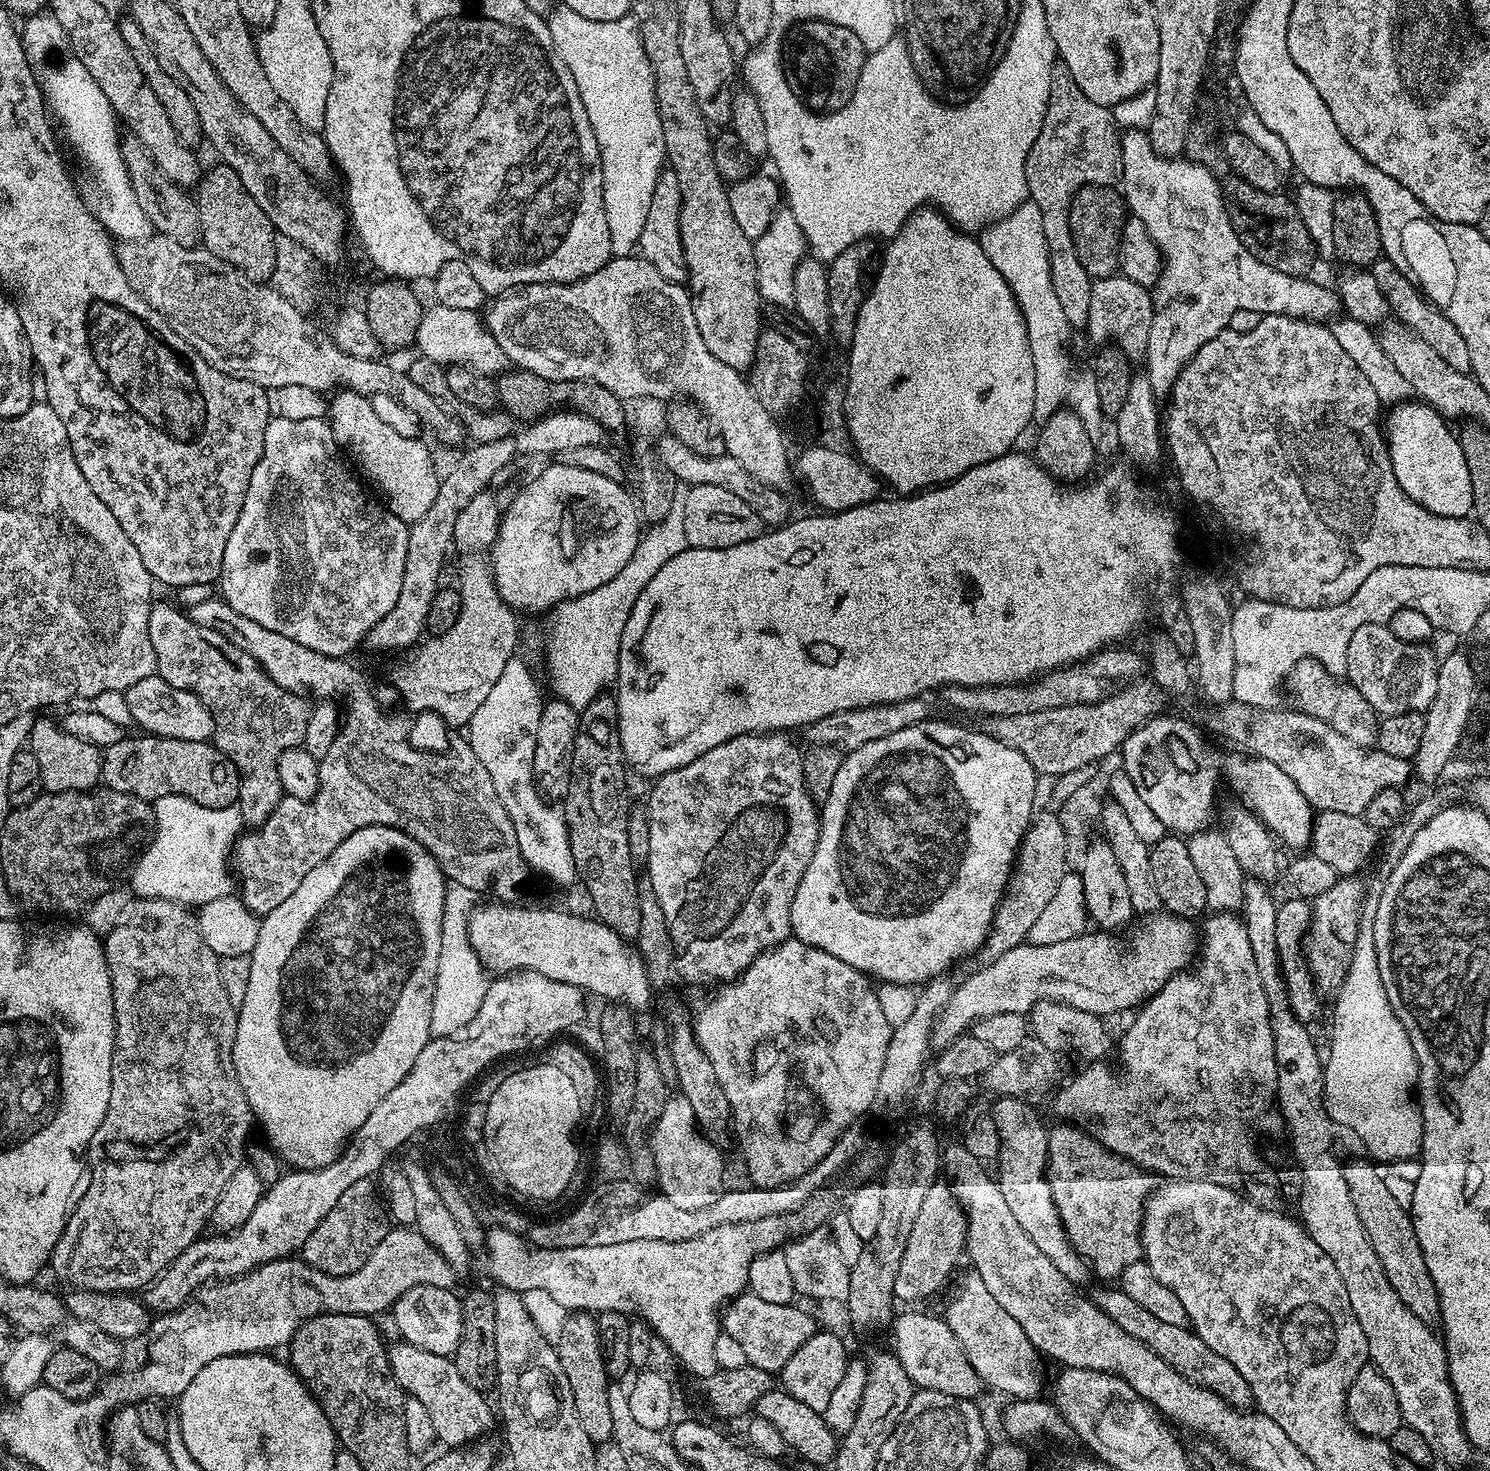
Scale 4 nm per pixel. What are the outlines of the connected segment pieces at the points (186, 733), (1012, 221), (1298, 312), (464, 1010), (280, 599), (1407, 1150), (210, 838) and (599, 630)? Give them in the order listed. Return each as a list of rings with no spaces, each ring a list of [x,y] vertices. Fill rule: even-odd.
[[[153,674],[142,678],[142,682],[134,682],[134,686],[123,693],[132,724],[140,727],[137,729],[141,733],[162,738],[182,738],[186,742],[211,741],[214,718],[208,707],[193,692],[178,690],[161,676]]]
[[[1022,203],[1009,216],[989,224],[979,233],[978,239],[986,258],[994,262],[994,270],[1006,278],[1024,315],[1030,354],[1034,358],[1034,417],[1040,422],[1049,420],[1065,407],[1075,369],[1068,353],[1070,327],[1066,314],[1062,314],[1058,294],[1054,294],[1054,282],[1050,282],[1050,258],[1046,234],[1042,234],[1042,213],[1036,204]]]
[[[1140,130],[1125,131],[1120,137],[1120,149],[1122,150],[1122,185],[1124,184],[1124,188],[1122,187],[1122,195],[1127,211],[1131,215],[1138,217],[1142,222],[1142,226],[1146,226],[1146,230],[1150,234],[1152,241],[1160,247],[1160,255],[1163,260],[1158,282],[1151,289],[1152,321],[1150,322],[1150,338],[1148,339],[1148,350],[1146,353],[1146,359],[1148,359],[1146,375],[1156,397],[1164,398],[1171,393],[1178,374],[1190,362],[1190,358],[1194,358],[1194,354],[1198,354],[1198,350],[1202,346],[1206,346],[1206,342],[1210,342],[1210,338],[1214,338],[1219,332],[1225,331],[1228,328],[1230,318],[1234,318],[1234,314],[1238,310],[1250,310],[1258,306],[1258,311],[1261,316],[1293,316],[1299,320],[1314,320],[1317,322],[1331,321],[1341,311],[1340,298],[1331,287],[1330,289],[1323,288],[1322,285],[1315,284],[1312,278],[1301,278],[1282,274],[1278,270],[1274,270],[1274,266],[1270,266],[1266,262],[1254,258],[1254,254],[1250,254],[1250,250],[1246,250],[1246,246],[1242,246],[1242,242],[1238,238],[1238,234],[1234,230],[1234,226],[1228,217],[1228,206],[1224,202],[1221,181],[1212,176],[1210,169],[1196,165],[1194,162],[1185,158],[1159,156],[1154,150],[1152,143],[1148,140],[1147,135]]]
[[[449,883],[442,910],[442,951],[438,954],[438,978],[434,982],[434,998],[430,1006],[432,1036],[452,1036],[462,1030],[478,1014],[482,998],[490,983],[484,963],[474,954],[468,937],[468,915],[477,907],[478,893],[467,886]]]
[[[279,414],[273,415],[266,426],[262,458],[258,458],[258,466],[254,466],[254,474],[250,474],[250,486],[246,486],[242,514],[238,514],[238,522],[234,522],[234,530],[230,530],[230,539],[226,541],[226,554],[222,554],[222,570],[218,581],[219,595],[230,607],[238,610],[238,614],[243,614],[245,618],[258,622],[258,626],[266,626],[266,630],[274,630],[274,634],[294,638],[294,642],[302,646],[310,646],[310,650],[318,650],[318,654],[341,658],[347,657],[349,655],[347,652],[354,651],[356,646],[358,648],[370,629],[378,622],[382,622],[382,618],[386,618],[390,610],[394,610],[394,602],[398,602],[398,593],[402,591],[402,574],[406,570],[406,546],[410,527],[402,518],[395,516],[379,499],[371,500],[364,493],[363,486],[365,485],[357,479],[346,460],[346,465],[344,465],[343,459],[345,460],[342,449],[336,445],[336,439],[327,419],[298,418],[295,420]]]
[[[1369,891],[1364,897],[1363,911],[1360,913],[1360,937],[1356,940],[1356,945],[1352,951],[1352,961],[1350,962],[1350,970],[1346,974],[1346,978],[1342,982],[1339,992],[1335,993],[1334,1000],[1336,1005],[1332,1008],[1332,1045],[1329,1046],[1328,1052],[1326,1048],[1326,1059],[1324,1060],[1324,1106],[1328,1110],[1328,1117],[1332,1119],[1333,1125],[1349,1128],[1358,1139],[1364,1143],[1364,1148],[1369,1152],[1367,1155],[1373,1161],[1380,1160],[1408,1160],[1419,1157],[1424,1147],[1424,1120],[1420,1117],[1420,1109],[1417,1101],[1408,1091],[1413,1091],[1414,1085],[1418,1080],[1418,1069],[1416,1066],[1416,1055],[1414,1054],[1414,1046],[1410,1046],[1410,1038],[1406,1034],[1406,1030],[1402,1026],[1402,1022],[1398,1022],[1398,1018],[1394,1014],[1394,1010],[1390,1006],[1390,998],[1386,998],[1386,986],[1382,986],[1382,974],[1378,972],[1378,950],[1374,944],[1374,924],[1376,918],[1376,907],[1380,901],[1379,891]]]
[[[167,795],[153,801],[155,834],[150,846],[133,865],[128,882],[131,882],[139,899],[166,900],[187,908],[199,908],[206,902],[229,896],[234,890],[234,878],[230,873],[230,857],[241,835],[244,823],[239,805],[212,808],[202,806],[185,796]]]
[[[676,482],[672,505],[666,518],[653,523],[641,535],[640,542],[622,570],[597,590],[568,597],[547,611],[544,626],[546,672],[553,692],[570,707],[581,710],[600,693],[609,689],[619,677],[620,648],[626,622],[634,602],[650,579],[688,546],[685,538],[686,497],[691,485]]]

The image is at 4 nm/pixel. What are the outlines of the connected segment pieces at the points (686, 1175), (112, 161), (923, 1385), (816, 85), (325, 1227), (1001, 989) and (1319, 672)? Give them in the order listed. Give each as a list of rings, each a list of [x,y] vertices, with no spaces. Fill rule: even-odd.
[[[679,1094],[669,1095],[662,1114],[656,1120],[650,1137],[656,1163],[659,1191],[681,1210],[702,1210],[715,1203],[725,1191],[724,1160],[721,1149],[708,1141],[696,1127],[694,1109]]]
[[[51,14],[27,17],[22,24],[22,39],[24,53],[32,64],[32,71],[36,73],[40,87],[44,89],[44,98],[51,115],[58,124],[60,119],[73,150],[88,167],[88,172],[100,191],[96,196],[96,205],[94,204],[96,219],[119,241],[148,240],[153,236],[154,229],[150,218],[146,218],[146,214],[142,214],[138,206],[138,198],[134,194],[134,186],[130,182],[130,174],[124,161],[118,117],[112,111],[106,94],[102,94],[98,82],[90,78],[90,70],[86,70],[82,62],[78,62],[64,36],[62,26],[58,26]]]
[[[904,1312],[891,1321],[891,1351],[902,1362],[906,1374],[910,1374],[910,1382],[917,1389],[938,1390],[942,1394],[950,1394],[959,1400],[970,1400],[979,1397],[982,1385],[978,1374],[970,1366],[966,1358],[966,1350],[962,1350],[962,1342],[954,1338],[954,1330],[950,1330],[947,1319],[927,1316],[924,1312]]]
[[[801,20],[791,29],[792,45],[782,52],[784,77],[790,90],[811,112],[837,112],[850,102],[862,74],[866,49],[846,26],[825,20]]]
[[[371,1179],[354,1182],[338,1198],[338,1206],[318,1222],[314,1234],[306,1238],[302,1249],[302,1258],[310,1266],[322,1270],[330,1276],[346,1276],[354,1274],[370,1258],[370,1254],[386,1238],[390,1230],[390,1213],[378,1191],[377,1185]]]
[[[1148,914],[1141,920],[1144,920],[1141,924],[1131,925],[1127,933],[1128,953],[1121,960],[1116,960],[1112,953],[1113,937],[1099,930],[1085,931],[1083,936],[1066,938],[1066,942],[1023,942],[1007,950],[1006,954],[980,966],[977,972],[970,973],[960,985],[957,983],[953,987],[949,1001],[932,1026],[931,1043],[937,1049],[945,1048],[982,1018],[994,1014],[1028,1014],[1039,1000],[1064,1003],[1101,1018],[1127,1008],[1139,1009],[1149,996],[1166,986],[1172,976],[1193,963],[1198,948],[1198,928],[1192,925],[1195,923],[1191,919]]]
[[[1303,660],[1290,670],[1286,678],[1286,692],[1292,695],[1292,700],[1297,709],[1326,722],[1338,730],[1346,738],[1350,738],[1355,744],[1368,746],[1375,741],[1378,727],[1378,713],[1362,698],[1362,694],[1354,685],[1347,682],[1338,682],[1337,677],[1327,672],[1316,660]]]

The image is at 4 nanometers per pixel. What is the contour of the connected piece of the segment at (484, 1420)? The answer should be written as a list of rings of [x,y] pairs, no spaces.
[[[403,1342],[393,1343],[388,1349],[388,1361],[392,1377],[398,1382],[398,1386],[409,1397],[412,1396],[418,1403],[424,1407],[424,1412],[428,1415],[428,1420],[432,1423],[432,1432],[448,1448],[463,1448],[471,1445],[473,1442],[487,1437],[488,1431],[492,1428],[492,1416],[494,1420],[494,1408],[484,1401],[485,1393],[479,1388],[470,1386],[462,1374],[458,1374],[458,1366],[452,1356],[443,1356],[442,1354],[430,1354],[413,1344]]]

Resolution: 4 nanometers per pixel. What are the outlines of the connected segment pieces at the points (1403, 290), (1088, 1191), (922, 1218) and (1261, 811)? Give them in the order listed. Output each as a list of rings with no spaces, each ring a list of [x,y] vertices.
[[[1386,258],[1377,260],[1370,271],[1377,279],[1383,297],[1389,303],[1391,315],[1399,323],[1406,325],[1410,330],[1414,330],[1414,334],[1418,334],[1418,338],[1422,338],[1422,342],[1427,342],[1449,366],[1454,366],[1454,370],[1471,372],[1470,349],[1466,347],[1462,334],[1458,334],[1454,322],[1450,322],[1450,318],[1446,318],[1446,314],[1442,314],[1431,304],[1428,297],[1420,291],[1416,281],[1411,276],[1407,276],[1398,266],[1394,266],[1394,262],[1390,262]]]
[[[1060,1122],[1048,1128],[1048,1163],[1046,1165],[1046,1175],[1048,1177],[1048,1185],[1050,1186],[1050,1194],[1054,1200],[1054,1206],[1060,1215],[1062,1226],[1068,1235],[1068,1241],[1074,1246],[1074,1250],[1080,1255],[1087,1263],[1089,1269],[1093,1273],[1096,1272],[1101,1276],[1101,1281],[1112,1282],[1115,1281],[1121,1274],[1122,1270],[1126,1270],[1126,1266],[1134,1266],[1134,1262],[1142,1259],[1142,1249],[1140,1246],[1140,1225],[1144,1223],[1144,1206],[1149,1196],[1154,1191],[1154,1183],[1152,1184],[1153,1177],[1149,1175],[1145,1169],[1136,1167],[1131,1164],[1129,1160],[1122,1160],[1120,1157],[1115,1156],[1113,1152],[1100,1145],[1099,1140],[1088,1135],[1087,1131],[1081,1130],[1079,1127],[1073,1126],[1067,1122]]]
[[[937,1182],[926,1190],[926,1199],[922,1202],[922,1210],[918,1210],[918,1219],[914,1221],[914,1230],[910,1230],[910,1242],[906,1242],[906,1254],[902,1254],[902,1266],[898,1266],[898,1278],[894,1281],[894,1294],[896,1300],[924,1300],[932,1296],[948,1280],[948,1275],[956,1268],[960,1256],[966,1252],[966,1233],[968,1219],[964,1216],[964,1210],[960,1201],[952,1194],[951,1187],[947,1183]]]
[[[1235,755],[1225,762],[1224,772],[1228,775],[1229,786],[1240,795],[1239,803],[1255,815],[1281,845],[1302,848],[1298,850],[1307,849],[1312,842],[1314,810],[1310,802],[1302,798],[1302,790],[1298,790],[1290,774],[1285,774],[1278,766],[1274,766],[1274,762],[1266,762],[1266,758]]]

